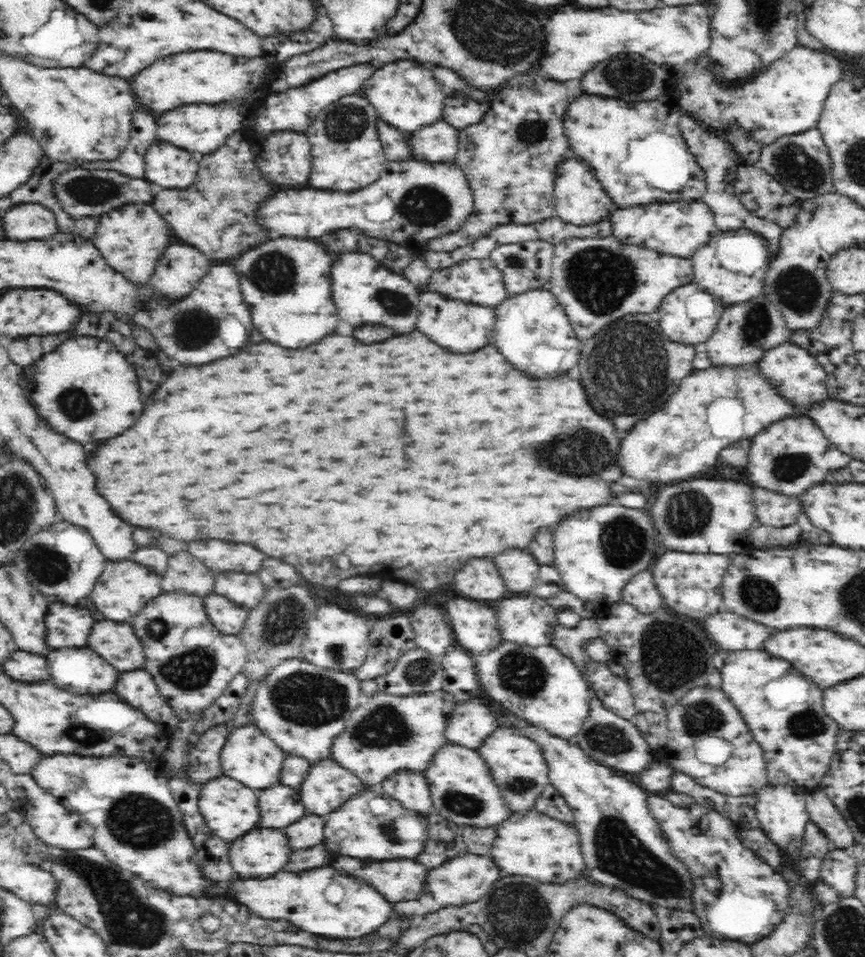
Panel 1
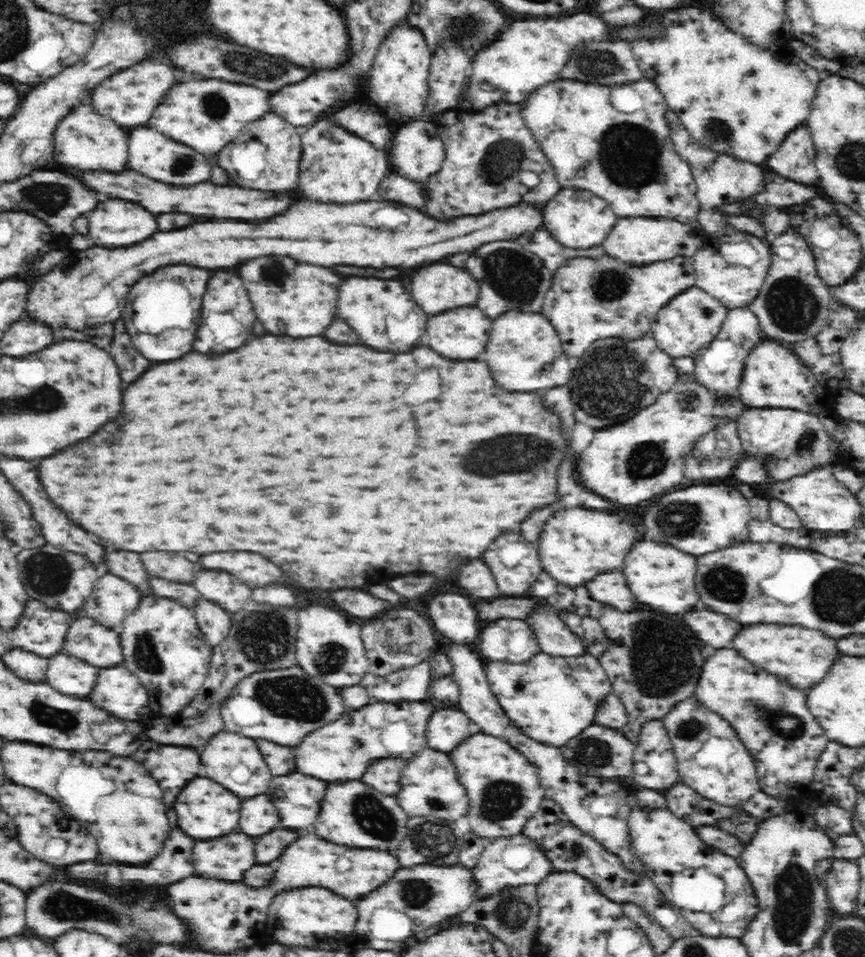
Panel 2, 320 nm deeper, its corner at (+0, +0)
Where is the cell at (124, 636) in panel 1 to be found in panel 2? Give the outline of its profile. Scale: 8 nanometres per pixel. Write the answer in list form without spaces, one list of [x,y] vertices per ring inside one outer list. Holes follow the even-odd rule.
[[[80,618],[70,626],[64,650],[98,668],[124,664],[120,636],[114,630],[106,630],[94,618]]]

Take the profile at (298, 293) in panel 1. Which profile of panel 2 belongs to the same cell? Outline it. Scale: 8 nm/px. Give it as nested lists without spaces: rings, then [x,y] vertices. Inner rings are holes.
[[[262,256],[244,262],[238,268],[238,274],[248,288],[258,320],[274,336],[322,336],[338,316],[336,302],[342,278],[330,268],[298,262],[290,256]]]

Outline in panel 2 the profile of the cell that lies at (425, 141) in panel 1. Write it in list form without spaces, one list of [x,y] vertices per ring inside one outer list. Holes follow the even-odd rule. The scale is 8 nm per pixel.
[[[410,122],[396,132],[390,158],[400,174],[426,182],[442,169],[446,150],[432,122]]]

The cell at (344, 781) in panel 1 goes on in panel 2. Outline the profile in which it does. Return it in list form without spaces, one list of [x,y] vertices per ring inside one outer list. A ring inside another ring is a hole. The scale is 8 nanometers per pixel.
[[[306,774],[274,776],[270,782],[270,798],[278,808],[282,822],[280,828],[302,828],[312,824],[320,814],[328,782]]]

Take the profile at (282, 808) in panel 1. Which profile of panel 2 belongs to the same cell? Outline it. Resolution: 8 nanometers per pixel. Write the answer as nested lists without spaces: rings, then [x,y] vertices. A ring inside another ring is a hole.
[[[260,794],[256,798],[246,798],[242,802],[242,818],[240,818],[240,832],[250,836],[262,836],[276,828],[280,822],[278,808],[274,808],[270,796]]]

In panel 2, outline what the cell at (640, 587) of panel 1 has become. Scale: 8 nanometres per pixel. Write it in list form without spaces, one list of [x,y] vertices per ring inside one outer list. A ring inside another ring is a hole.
[[[610,572],[610,574],[600,574],[594,578],[594,582],[588,584],[590,596],[594,600],[606,602],[618,610],[634,610],[638,608],[638,600],[632,596],[632,592],[626,586],[626,580],[622,572]]]

